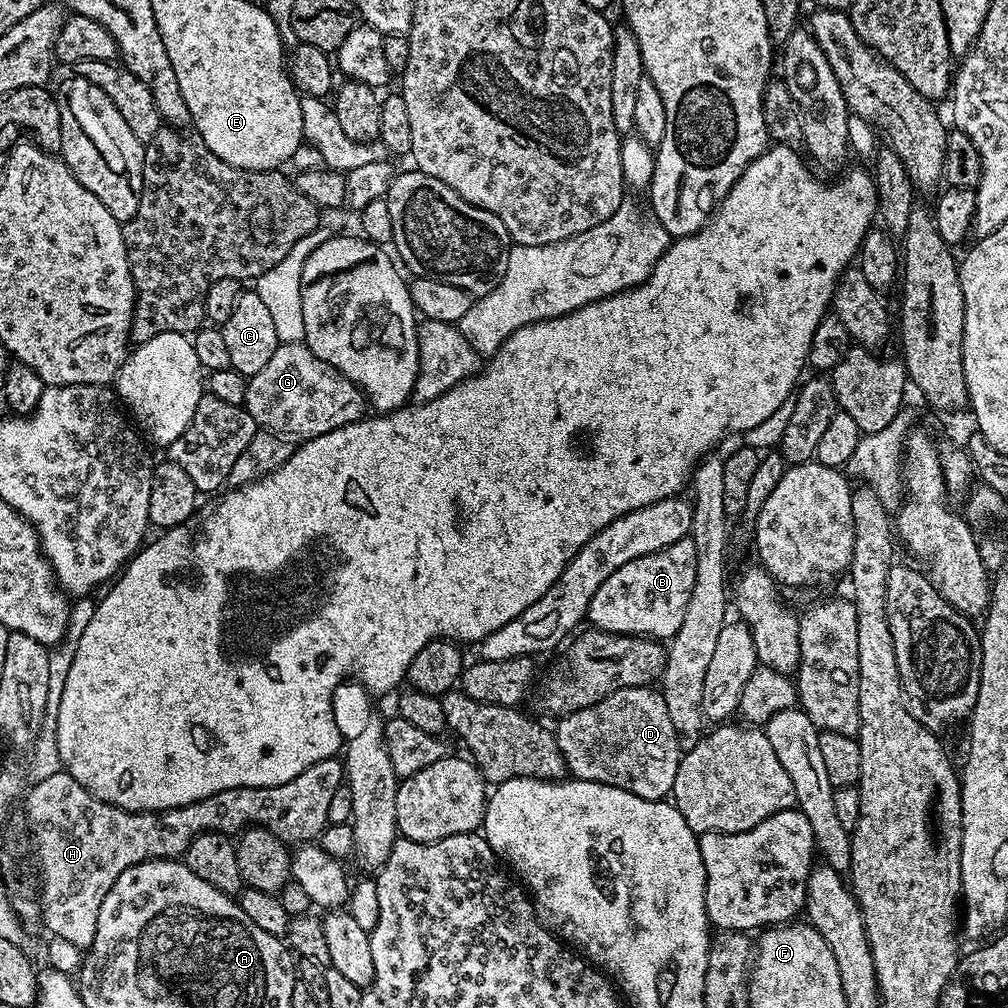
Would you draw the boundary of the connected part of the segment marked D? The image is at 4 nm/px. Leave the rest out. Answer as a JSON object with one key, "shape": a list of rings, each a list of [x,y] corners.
{"shape":[[[640,685],[638,687],[622,687],[616,691],[612,691],[606,698],[600,699],[592,706],[582,707],[580,710],[568,712],[567,715],[561,717],[555,725],[556,741],[558,748],[562,750],[562,758],[566,762],[568,772],[577,780],[593,780],[599,784],[609,784],[610,786],[618,786],[622,790],[626,790],[630,794],[638,794],[638,798],[646,798],[647,800],[662,800],[671,793],[674,786],[674,774],[678,774],[678,766],[680,765],[680,757],[682,749],[680,740],[676,737],[674,730],[674,722],[670,719],[670,712],[666,707],[666,700],[663,693],[649,685]]]}

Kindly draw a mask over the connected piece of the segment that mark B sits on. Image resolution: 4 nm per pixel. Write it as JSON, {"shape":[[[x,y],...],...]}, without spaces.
{"shape":[[[690,538],[674,542],[674,546],[666,546],[654,554],[634,558],[634,562],[626,562],[626,566],[614,570],[614,574],[598,586],[594,598],[590,598],[587,623],[592,623],[589,625],[593,629],[619,636],[646,636],[661,642],[671,641],[678,626],[682,626],[682,614],[686,614],[690,590],[694,590],[697,566],[698,550]]]}

